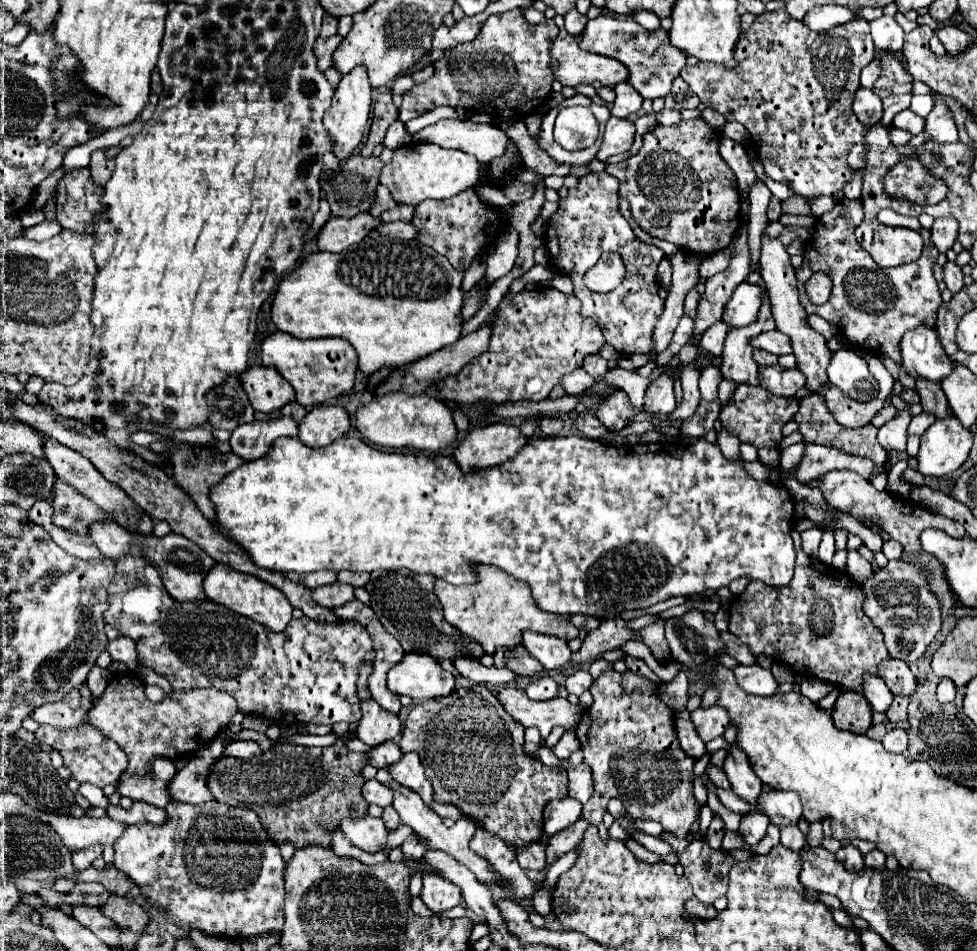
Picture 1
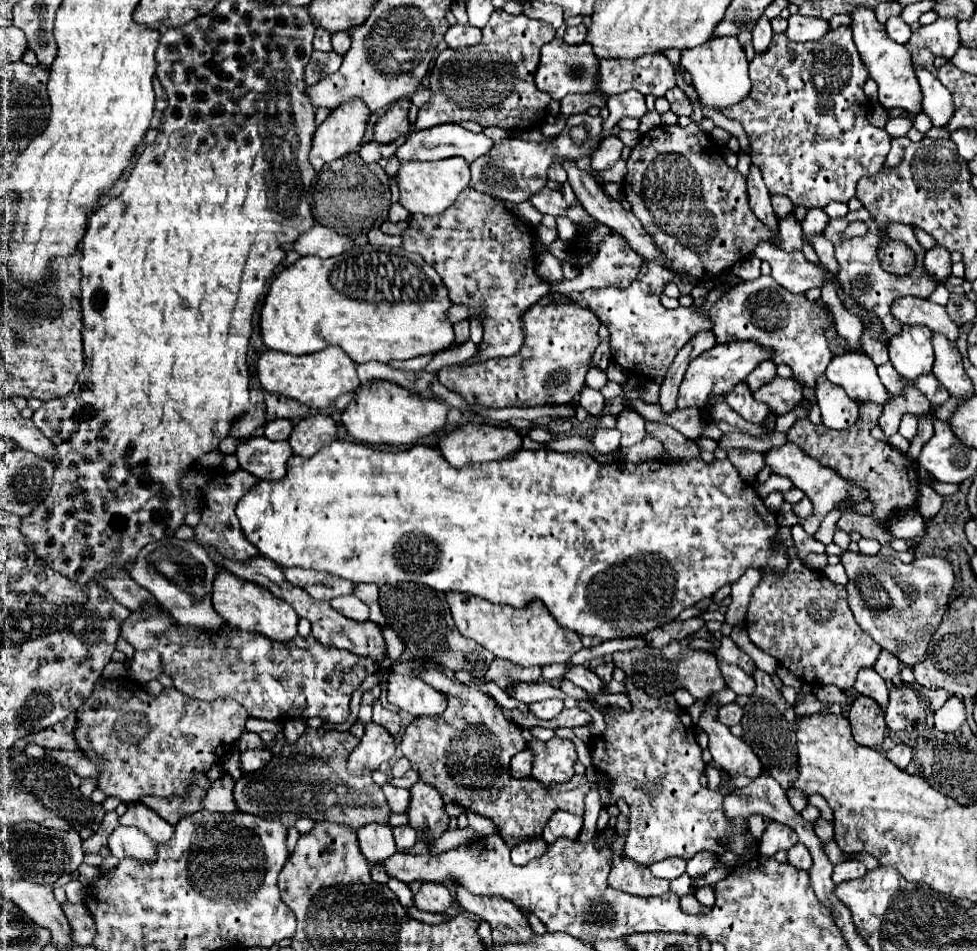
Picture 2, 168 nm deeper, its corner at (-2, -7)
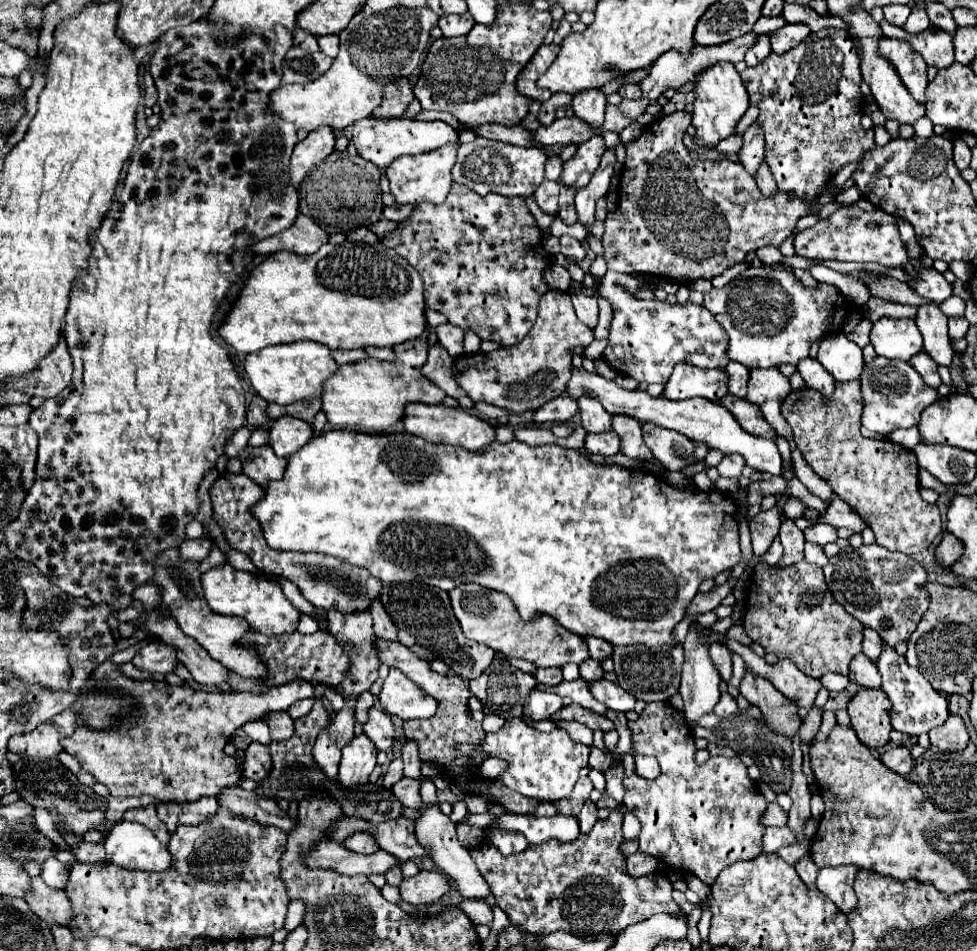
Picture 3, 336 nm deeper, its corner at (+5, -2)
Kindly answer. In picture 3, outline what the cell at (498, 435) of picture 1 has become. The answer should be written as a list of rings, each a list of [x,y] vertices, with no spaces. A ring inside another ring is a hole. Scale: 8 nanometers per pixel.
[[[410,402],[404,408],[404,418],[402,418],[404,430],[408,434],[416,434],[428,442],[436,442],[436,444],[456,444],[468,450],[482,450],[486,444],[494,442],[494,426],[490,426],[488,422],[484,422],[482,418],[458,410],[458,408],[448,408],[444,404],[436,404],[436,406],[428,406],[422,402]]]

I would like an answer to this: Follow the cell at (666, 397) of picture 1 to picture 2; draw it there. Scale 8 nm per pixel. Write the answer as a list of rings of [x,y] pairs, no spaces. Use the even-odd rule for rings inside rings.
[[[723,343],[723,345],[715,345],[713,349],[701,353],[697,359],[691,361],[683,383],[679,387],[679,399],[677,399],[677,409],[685,409],[685,407],[713,407],[717,403],[717,399],[711,399],[711,403],[707,403],[709,395],[721,397],[727,391],[731,391],[739,381],[743,381],[761,361],[771,359],[771,355],[767,355],[767,351],[759,351],[759,347],[755,347],[755,343]]]

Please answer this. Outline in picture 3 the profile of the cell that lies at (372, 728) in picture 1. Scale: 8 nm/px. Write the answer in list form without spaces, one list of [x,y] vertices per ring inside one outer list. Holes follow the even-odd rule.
[[[364,734],[350,740],[342,750],[338,780],[344,788],[354,788],[360,784],[368,784],[368,778],[376,766],[376,746]]]

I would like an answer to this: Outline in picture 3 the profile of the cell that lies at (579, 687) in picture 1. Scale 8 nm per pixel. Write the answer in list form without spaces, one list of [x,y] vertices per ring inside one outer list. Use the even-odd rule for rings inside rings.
[[[536,668],[532,676],[534,676],[540,684],[544,684],[544,686],[556,686],[556,684],[562,682],[562,672],[560,672],[560,668],[548,668],[548,670]]]

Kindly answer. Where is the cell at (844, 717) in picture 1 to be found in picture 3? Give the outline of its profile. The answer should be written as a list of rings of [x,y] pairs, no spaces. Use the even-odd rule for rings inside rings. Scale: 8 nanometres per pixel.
[[[862,688],[848,704],[848,714],[852,720],[852,728],[858,734],[860,742],[868,748],[880,748],[888,744],[892,724],[888,718],[888,710],[892,702],[882,690]]]

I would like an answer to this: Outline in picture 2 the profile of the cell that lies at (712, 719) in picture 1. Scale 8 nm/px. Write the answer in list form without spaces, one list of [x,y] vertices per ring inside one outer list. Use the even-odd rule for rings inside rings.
[[[737,703],[723,705],[723,707],[719,709],[719,713],[717,713],[717,719],[719,719],[723,725],[727,725],[727,727],[737,725],[737,723],[741,721],[741,717],[743,717],[743,709],[741,709]]]

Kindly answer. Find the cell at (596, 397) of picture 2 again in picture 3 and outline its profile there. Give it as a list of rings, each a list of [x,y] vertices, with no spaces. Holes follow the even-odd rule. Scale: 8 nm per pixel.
[[[584,396],[578,400],[580,406],[580,420],[582,420],[582,428],[588,434],[600,434],[600,432],[608,432],[612,430],[612,414],[608,414],[600,402]]]

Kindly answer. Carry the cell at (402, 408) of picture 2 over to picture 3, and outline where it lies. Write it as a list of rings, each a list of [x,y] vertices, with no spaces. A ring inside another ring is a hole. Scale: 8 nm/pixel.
[[[424,330],[424,336],[412,338],[412,342],[394,346],[394,354],[396,358],[392,362],[364,358],[360,362],[338,366],[336,374],[324,382],[322,410],[334,428],[388,432],[402,420],[408,402],[440,404],[446,398],[446,392],[422,374],[422,366],[428,358],[428,330]]]

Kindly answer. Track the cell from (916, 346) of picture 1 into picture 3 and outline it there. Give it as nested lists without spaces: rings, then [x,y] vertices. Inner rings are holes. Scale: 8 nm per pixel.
[[[880,318],[874,322],[870,342],[878,356],[910,360],[922,350],[922,334],[912,318]]]

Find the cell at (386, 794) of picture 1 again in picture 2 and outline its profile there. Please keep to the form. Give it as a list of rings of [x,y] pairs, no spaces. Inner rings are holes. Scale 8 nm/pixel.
[[[385,783],[381,789],[387,797],[391,813],[405,813],[407,811],[407,805],[409,805],[409,791],[407,789],[397,789],[389,783]]]

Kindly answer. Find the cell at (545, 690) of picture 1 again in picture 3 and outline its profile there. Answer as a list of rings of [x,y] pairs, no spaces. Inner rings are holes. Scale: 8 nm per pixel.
[[[536,688],[536,690],[532,690],[532,694],[528,694],[528,698],[524,702],[524,716],[532,718],[532,720],[548,720],[560,708],[562,708],[560,696],[550,694],[550,692],[542,692]]]

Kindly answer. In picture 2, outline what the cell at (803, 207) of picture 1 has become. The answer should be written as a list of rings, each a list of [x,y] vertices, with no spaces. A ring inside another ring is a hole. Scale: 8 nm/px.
[[[773,195],[771,197],[771,203],[773,203],[773,211],[779,219],[785,219],[791,211],[793,211],[793,203],[787,199],[787,197],[781,197],[781,195]]]

